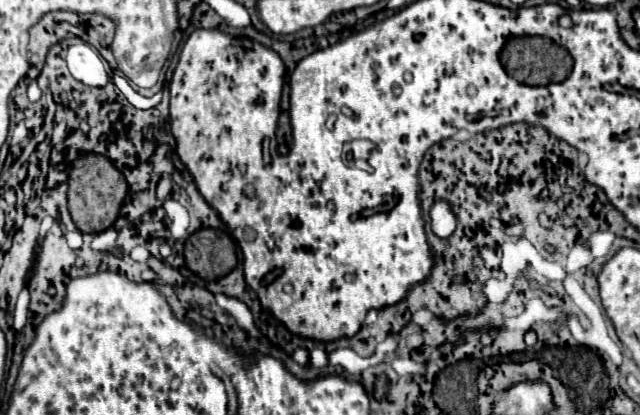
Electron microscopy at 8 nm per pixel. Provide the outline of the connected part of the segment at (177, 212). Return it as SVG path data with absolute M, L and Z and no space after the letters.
M167 199L163 208L169 223L171 235L175 241L180 241L188 236L189 214L187 210L173 199Z

